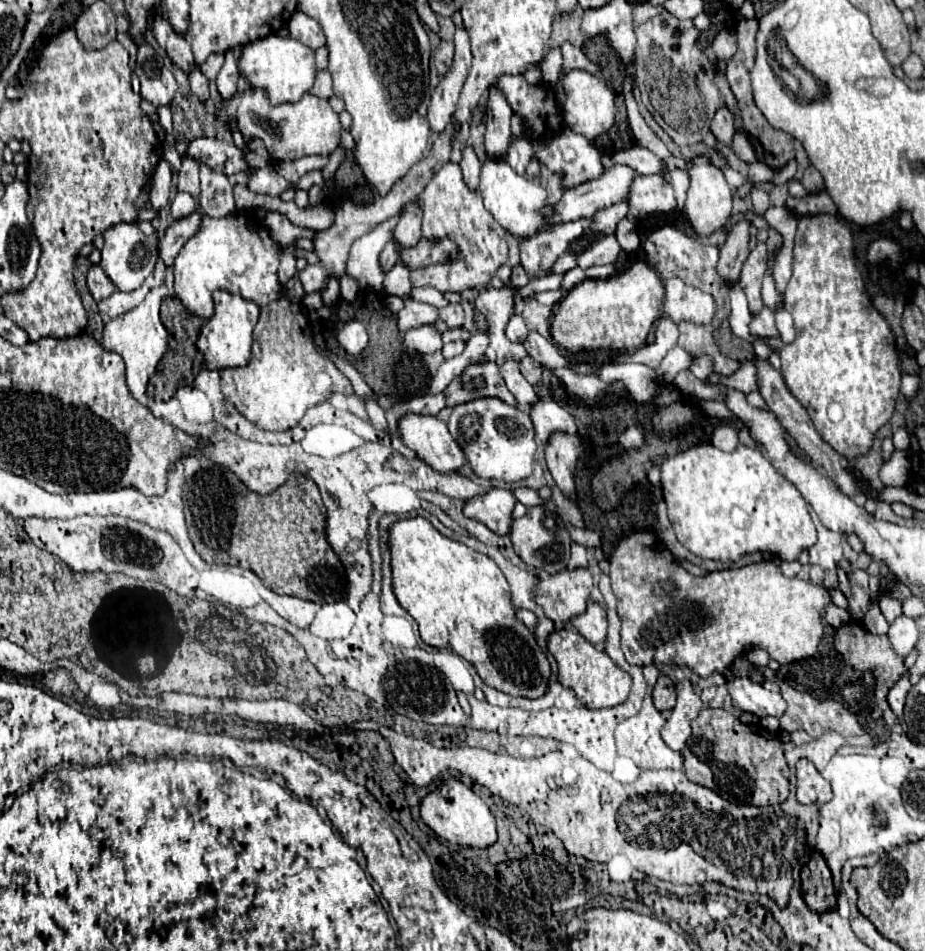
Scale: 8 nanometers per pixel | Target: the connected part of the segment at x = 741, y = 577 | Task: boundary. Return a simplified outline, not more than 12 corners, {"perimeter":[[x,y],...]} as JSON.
{"perimeter":[[652,533],[610,559],[632,665],[817,653],[828,587],[772,561],[688,573]]}

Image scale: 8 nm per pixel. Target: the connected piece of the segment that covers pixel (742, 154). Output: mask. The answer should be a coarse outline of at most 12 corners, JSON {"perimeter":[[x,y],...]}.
{"perimeter":[[736,131],[732,149],[742,161],[756,161],[748,137]]}

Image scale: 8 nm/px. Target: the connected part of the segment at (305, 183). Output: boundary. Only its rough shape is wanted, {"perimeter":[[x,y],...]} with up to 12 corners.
{"perimeter":[[320,169],[306,173],[298,183],[300,189],[324,185]]}

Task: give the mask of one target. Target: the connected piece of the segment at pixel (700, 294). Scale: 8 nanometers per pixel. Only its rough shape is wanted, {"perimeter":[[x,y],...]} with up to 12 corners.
{"perimeter":[[672,277],[664,315],[674,323],[708,325],[716,313],[710,293]]}

